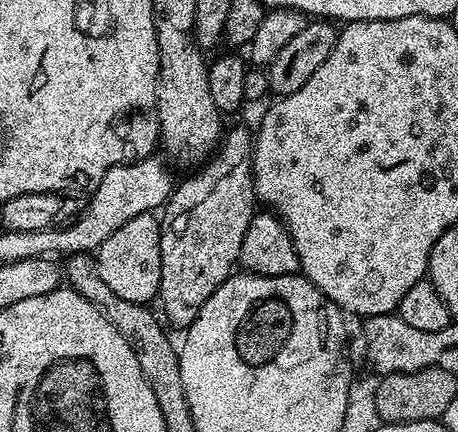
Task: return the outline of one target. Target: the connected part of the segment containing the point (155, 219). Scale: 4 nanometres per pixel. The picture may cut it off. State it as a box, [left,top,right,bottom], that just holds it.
[96,212,161,305]

